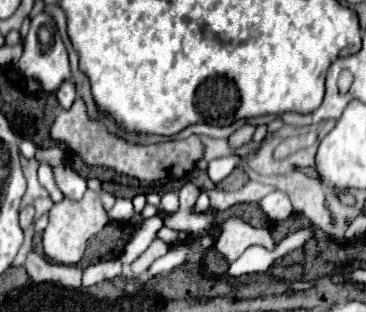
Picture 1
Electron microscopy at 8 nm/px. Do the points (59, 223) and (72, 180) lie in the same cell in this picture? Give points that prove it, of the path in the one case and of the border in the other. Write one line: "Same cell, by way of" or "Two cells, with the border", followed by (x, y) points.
Two cells, with the border (65, 197), (73, 198), (74, 200), (81, 200), (83, 198), (83, 195), (86, 193), (87, 189)

